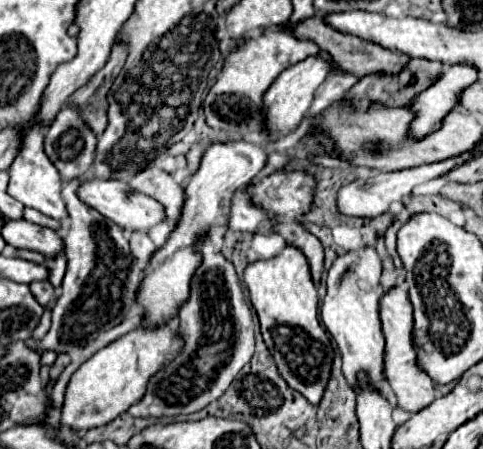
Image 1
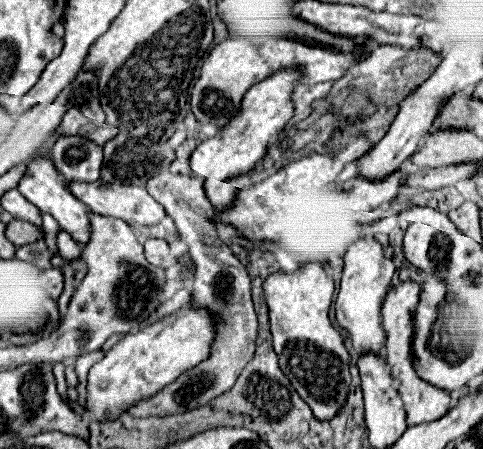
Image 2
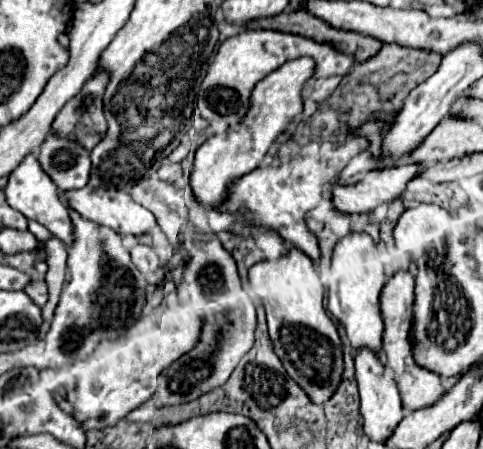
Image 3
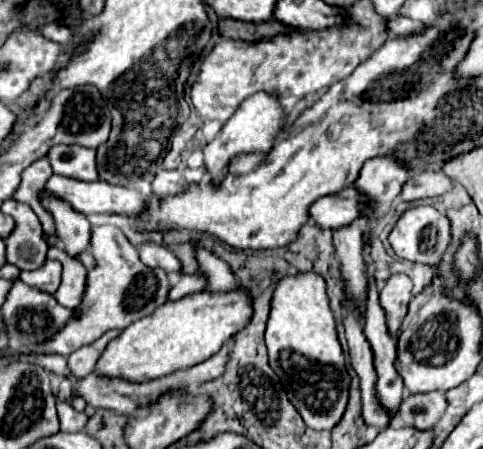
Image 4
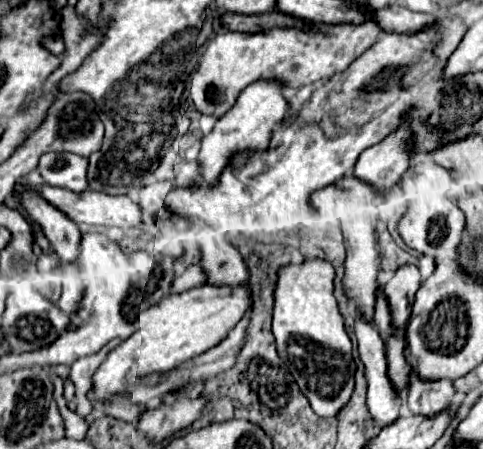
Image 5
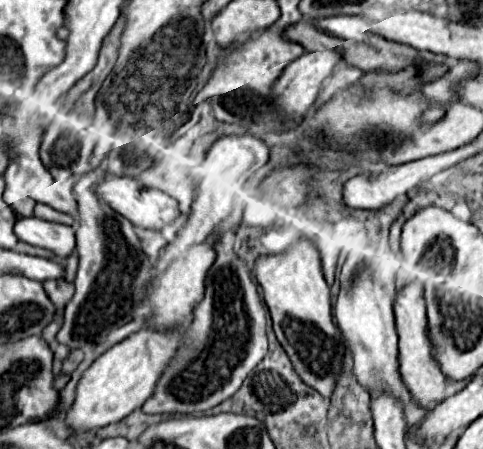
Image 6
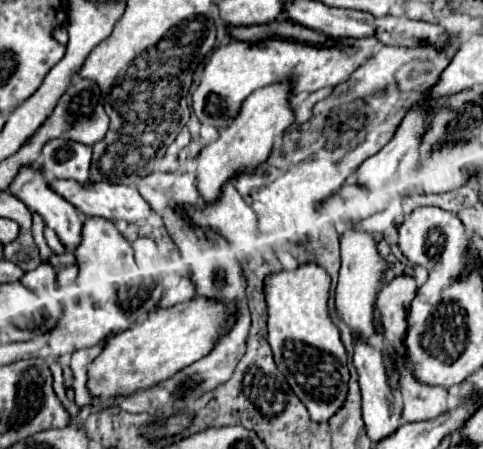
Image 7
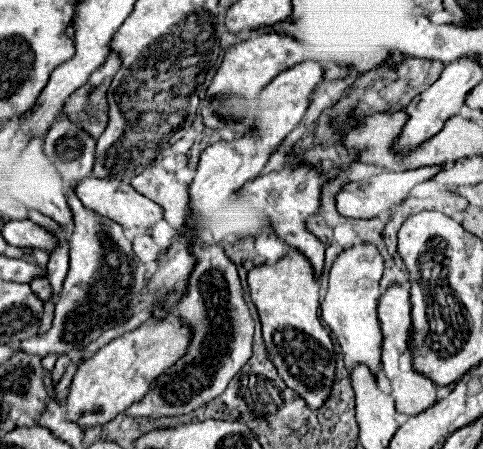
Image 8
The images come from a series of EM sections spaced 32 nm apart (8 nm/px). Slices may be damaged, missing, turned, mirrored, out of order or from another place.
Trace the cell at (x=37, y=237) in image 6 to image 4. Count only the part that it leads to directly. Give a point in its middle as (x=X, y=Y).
(x=0, y=225)

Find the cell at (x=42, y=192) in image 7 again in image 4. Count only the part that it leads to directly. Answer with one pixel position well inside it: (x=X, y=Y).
(x=75, y=229)

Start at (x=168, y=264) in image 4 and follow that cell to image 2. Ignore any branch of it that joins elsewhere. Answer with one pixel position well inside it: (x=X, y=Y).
(x=158, y=251)

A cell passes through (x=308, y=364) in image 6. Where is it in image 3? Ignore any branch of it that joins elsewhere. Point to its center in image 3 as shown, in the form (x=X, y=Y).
(x=305, y=339)

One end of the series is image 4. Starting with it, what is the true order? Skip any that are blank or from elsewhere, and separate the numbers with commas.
4, 5, 7, 2, 3, 8, 1, 6

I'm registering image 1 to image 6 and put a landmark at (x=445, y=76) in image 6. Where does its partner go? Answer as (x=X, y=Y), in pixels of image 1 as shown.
(x=440, y=83)

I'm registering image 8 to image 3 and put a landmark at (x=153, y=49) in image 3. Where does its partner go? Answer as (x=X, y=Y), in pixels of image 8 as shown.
(x=157, y=40)

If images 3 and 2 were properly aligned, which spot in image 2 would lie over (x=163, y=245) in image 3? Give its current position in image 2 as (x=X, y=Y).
(x=175, y=238)

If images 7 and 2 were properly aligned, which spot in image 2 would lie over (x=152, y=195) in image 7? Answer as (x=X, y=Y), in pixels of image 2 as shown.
(x=164, y=195)

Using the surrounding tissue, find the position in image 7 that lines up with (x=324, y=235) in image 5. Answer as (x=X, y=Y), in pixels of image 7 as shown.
(x=320, y=245)

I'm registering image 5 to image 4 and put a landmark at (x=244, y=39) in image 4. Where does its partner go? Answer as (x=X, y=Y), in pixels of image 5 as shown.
(x=240, y=31)

